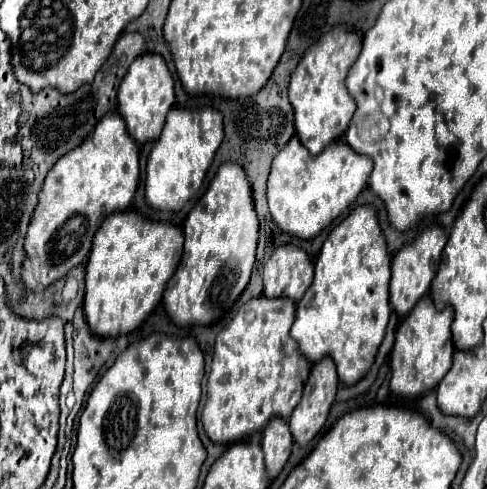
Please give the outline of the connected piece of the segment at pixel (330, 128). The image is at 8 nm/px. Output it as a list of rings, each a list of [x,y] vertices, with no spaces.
[[[333,26],[321,40],[307,48],[289,80],[289,102],[295,112],[295,130],[301,144],[317,156],[325,144],[343,136],[357,110],[357,104],[345,88],[345,76],[361,52],[361,36],[347,26]]]

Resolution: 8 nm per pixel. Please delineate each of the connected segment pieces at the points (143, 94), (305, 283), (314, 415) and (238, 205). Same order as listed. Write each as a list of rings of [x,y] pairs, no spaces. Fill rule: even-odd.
[[[141,54],[125,74],[119,94],[117,94],[117,112],[123,116],[129,134],[133,136],[135,142],[145,144],[149,140],[157,140],[161,136],[161,128],[165,126],[165,116],[171,110],[175,102],[175,92],[173,92],[173,78],[171,72],[161,58],[161,54]]]
[[[285,244],[273,250],[263,268],[263,294],[269,298],[287,296],[295,302],[307,292],[313,282],[313,262],[307,252],[295,244]]]
[[[329,356],[313,364],[301,402],[295,406],[289,418],[293,440],[299,446],[305,446],[323,428],[329,416],[331,404],[335,400],[337,386],[339,386],[339,376]]]
[[[235,162],[219,166],[203,198],[189,212],[185,226],[185,256],[169,280],[163,304],[179,326],[211,324],[231,310],[245,290],[259,240],[259,220],[253,206],[253,192],[245,170]]]

